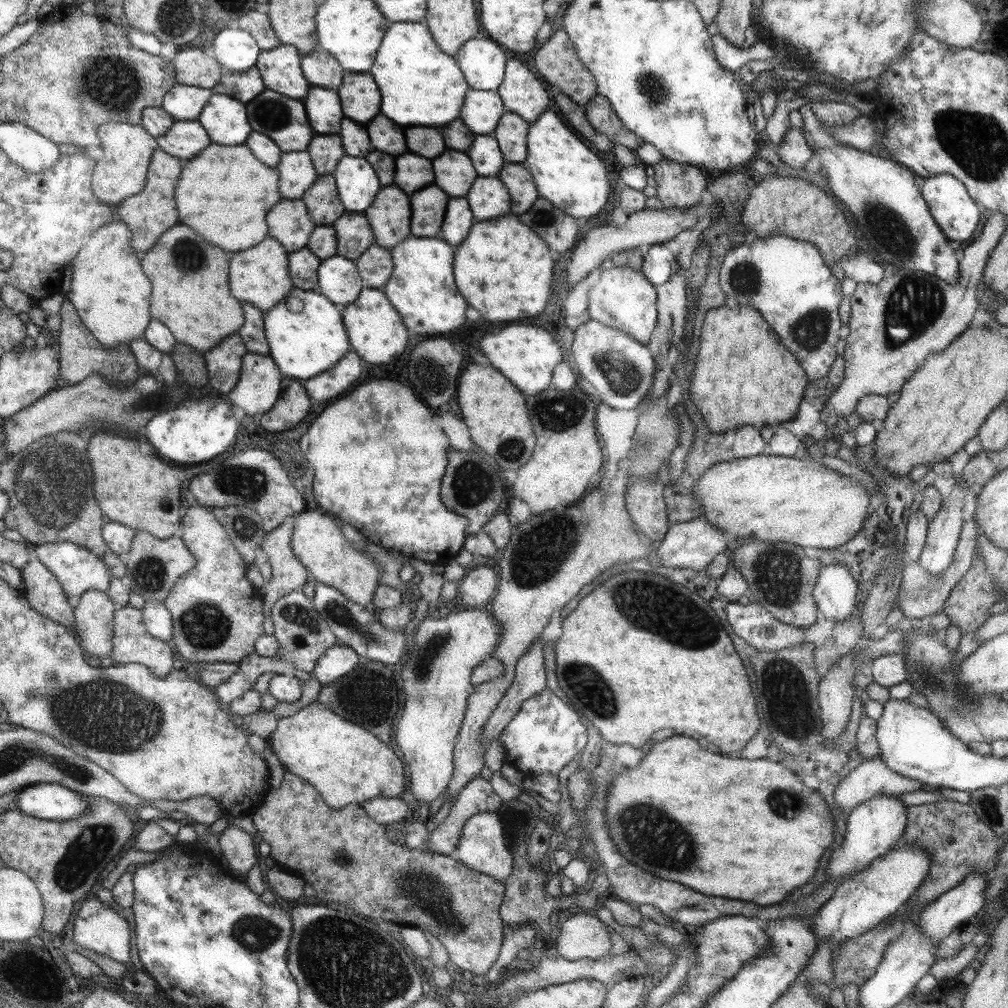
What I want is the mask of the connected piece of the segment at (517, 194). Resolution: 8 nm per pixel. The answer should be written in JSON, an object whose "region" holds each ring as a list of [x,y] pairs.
{"region":[[[519,163],[503,164],[497,178],[510,193],[511,210],[515,210],[513,214],[523,214],[539,197],[531,172]]]}

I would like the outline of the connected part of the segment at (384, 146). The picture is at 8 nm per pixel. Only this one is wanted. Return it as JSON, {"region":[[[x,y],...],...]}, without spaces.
{"region":[[[383,114],[375,116],[371,124],[367,124],[367,132],[370,133],[371,144],[375,150],[387,154],[393,158],[407,153],[405,148],[405,132],[401,126],[387,120]]]}

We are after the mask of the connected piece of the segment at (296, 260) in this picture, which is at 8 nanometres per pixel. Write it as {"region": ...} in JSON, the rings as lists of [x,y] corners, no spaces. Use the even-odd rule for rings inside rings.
{"region":[[[306,246],[289,254],[289,271],[294,288],[316,290],[318,259]]]}

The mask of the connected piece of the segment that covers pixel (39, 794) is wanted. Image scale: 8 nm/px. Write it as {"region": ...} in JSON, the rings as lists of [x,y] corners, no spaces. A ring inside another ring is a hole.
{"region":[[[62,784],[29,785],[17,795],[16,808],[22,816],[64,821],[79,818],[88,809],[85,795]]]}

